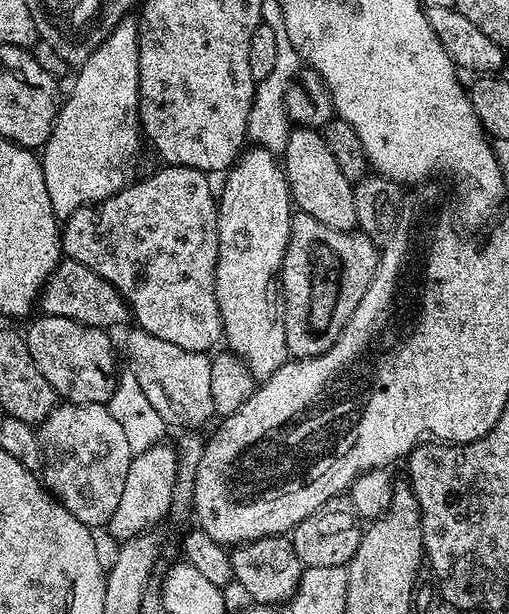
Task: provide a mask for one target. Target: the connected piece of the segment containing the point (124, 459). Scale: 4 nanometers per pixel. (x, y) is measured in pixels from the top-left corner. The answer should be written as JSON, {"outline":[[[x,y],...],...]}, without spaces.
{"outline":[[[63,401],[55,405],[37,431],[42,443],[44,482],[50,493],[86,526],[109,527],[112,512],[120,505],[120,492],[124,492],[132,457],[124,428],[112,416],[109,405],[97,402],[77,406]]]}

